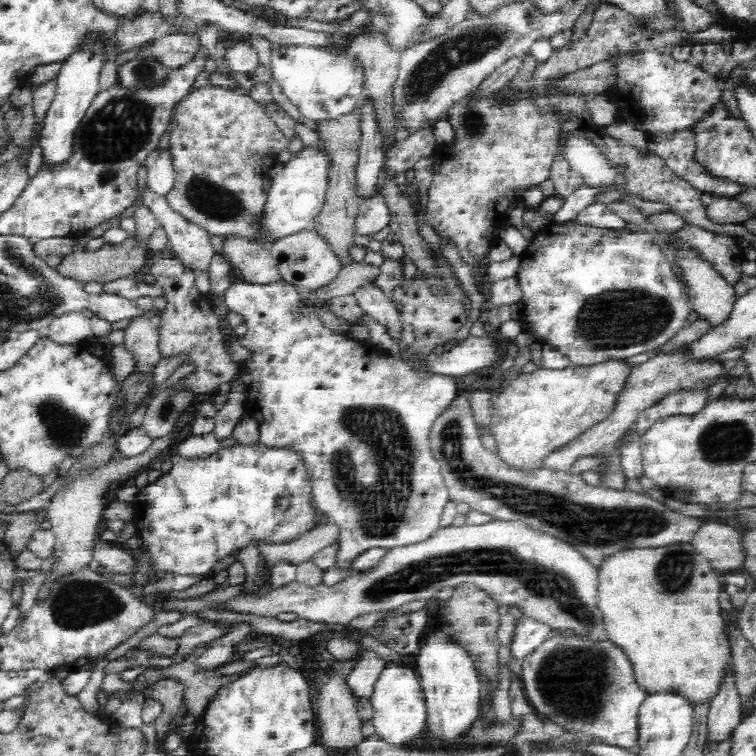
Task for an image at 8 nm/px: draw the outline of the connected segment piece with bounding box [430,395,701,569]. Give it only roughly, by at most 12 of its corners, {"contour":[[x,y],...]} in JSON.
{"contour":[[459,395],[432,424],[452,504],[571,544],[690,543],[701,525],[646,494],[516,469]]}

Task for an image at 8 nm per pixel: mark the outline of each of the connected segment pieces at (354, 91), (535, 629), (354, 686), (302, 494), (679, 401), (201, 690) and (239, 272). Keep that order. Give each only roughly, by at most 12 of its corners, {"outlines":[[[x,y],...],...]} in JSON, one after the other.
{"outlines":[[[272,47],[271,74],[308,120],[364,99],[348,51]],[[517,613],[509,647],[521,663],[552,629]],[[364,651],[346,684],[356,701],[370,700],[388,664]],[[174,455],[132,506],[138,574],[202,576],[316,526],[299,456]],[[707,390],[672,392],[640,412],[633,426],[645,436],[670,416],[692,416],[706,406]],[[186,661],[148,668],[131,683],[140,692],[162,679],[177,681],[199,720],[218,690],[240,675],[198,671]],[[230,236],[222,254],[248,284],[281,279],[264,244]]]}

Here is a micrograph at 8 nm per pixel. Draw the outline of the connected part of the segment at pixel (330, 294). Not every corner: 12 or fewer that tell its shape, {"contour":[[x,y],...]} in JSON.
{"contour":[[348,262],[334,282],[311,291],[307,310],[328,308],[330,300],[354,295],[368,281],[376,280],[380,267]]}

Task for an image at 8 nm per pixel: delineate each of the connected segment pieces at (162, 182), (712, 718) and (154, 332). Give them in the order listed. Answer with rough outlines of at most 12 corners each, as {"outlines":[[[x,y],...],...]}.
{"outlines":[[[159,148],[144,167],[148,187],[166,197],[175,184],[168,150]],[[735,675],[709,706],[707,744],[730,739],[744,717]],[[136,318],[125,328],[124,346],[133,372],[153,374],[162,360],[158,325]]]}

